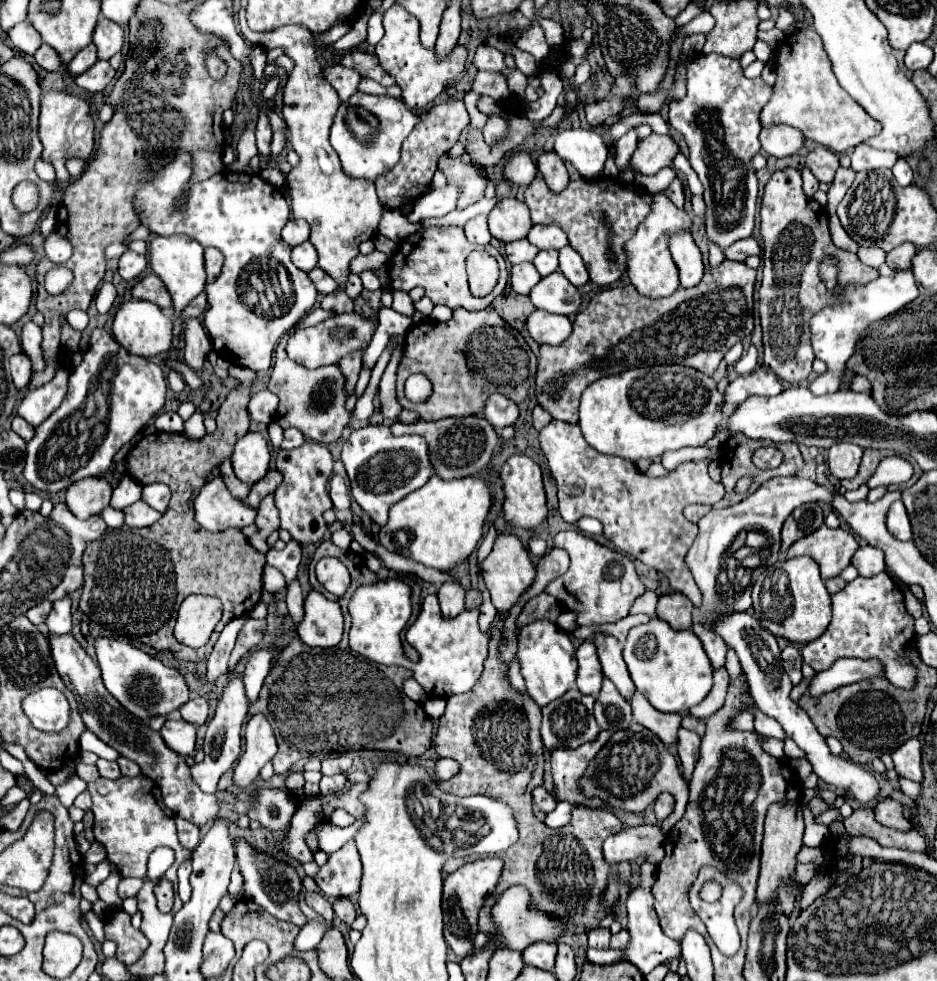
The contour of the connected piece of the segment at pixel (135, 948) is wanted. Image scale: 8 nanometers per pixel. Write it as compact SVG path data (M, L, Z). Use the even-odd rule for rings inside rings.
M116 910L116 914L108 916L104 930L108 940L118 942L116 958L124 964L134 964L138 956L148 948L148 938L140 930L132 928L130 916L124 910Z

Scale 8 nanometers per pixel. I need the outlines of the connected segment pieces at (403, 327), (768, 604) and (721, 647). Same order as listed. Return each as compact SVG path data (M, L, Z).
M380 306L377 314L378 328L372 336L372 342L368 344L368 348L364 350L364 366L366 368L374 368L378 356L382 354L382 350L388 344L388 338L392 336L392 332L396 334L406 334L408 328L412 326L412 320L394 312L392 308L384 308Z
M810 556L778 562L768 572L762 572L752 588L754 616L776 638L796 644L808 644L822 636L832 620L830 594L820 578L818 564Z
M696 622L692 626L692 632L700 638L710 662L712 662L712 668L722 668L726 664L726 650L728 646L724 644L724 640L720 640L720 636L716 636L714 630L708 630L708 628L702 628L700 622Z

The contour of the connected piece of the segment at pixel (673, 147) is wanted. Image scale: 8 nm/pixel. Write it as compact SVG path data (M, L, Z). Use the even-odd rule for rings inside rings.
M650 134L648 138L638 142L638 148L630 160L630 166L636 168L640 174L656 174L658 170L672 166L672 160L678 152L680 148L672 136Z

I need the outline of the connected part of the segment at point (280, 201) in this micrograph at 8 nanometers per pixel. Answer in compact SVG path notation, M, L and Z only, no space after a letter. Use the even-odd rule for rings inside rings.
M178 152L176 160L166 164L160 174L156 174L146 186L136 194L136 210L142 216L142 224L148 226L152 232L160 236L174 236L174 234L186 234L194 240L198 240L202 246L214 246L224 254L224 266L222 274L216 278L216 282L206 286L208 292L208 310L204 312L204 326L212 338L214 352L224 358L228 364L246 366L250 370L268 370L272 366L272 356L278 340L284 332L292 330L298 320L314 308L316 302L316 288L308 280L308 274L298 270L290 260L290 246L284 244L280 230L290 220L290 206L282 194L280 188L264 182L258 174L244 174L244 172L222 172L216 174L200 184L190 186L188 192L188 204L184 210L174 208L174 200L180 194L180 180L190 178L190 154ZM270 270L276 272L276 278L280 282L280 294L274 290Z

